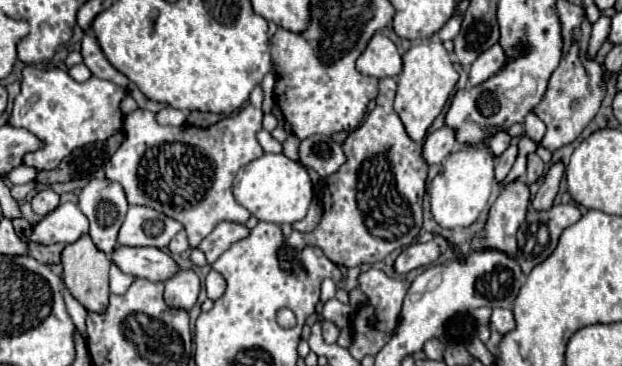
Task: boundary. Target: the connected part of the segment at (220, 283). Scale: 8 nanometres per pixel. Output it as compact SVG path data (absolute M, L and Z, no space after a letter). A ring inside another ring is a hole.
M211 269L205 279L205 288L210 300L218 300L226 292L226 282L218 272Z

